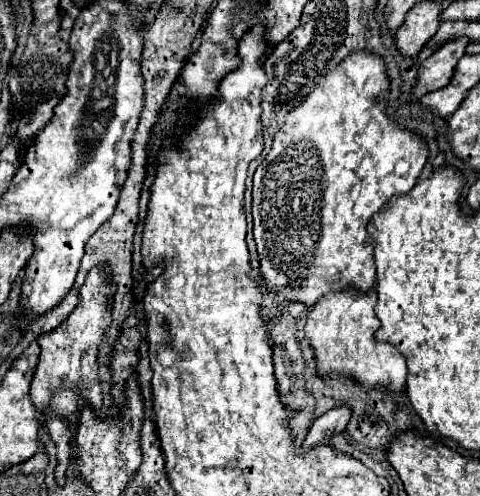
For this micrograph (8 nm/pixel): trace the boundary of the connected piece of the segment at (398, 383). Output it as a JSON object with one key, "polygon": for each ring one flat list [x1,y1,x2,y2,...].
{"polygon":[[345,289,343,293,325,295,307,315,305,339,315,351,315,369,319,375,345,375,357,381,363,389,383,389,399,395,405,389,407,365,397,347,389,343,377,343,373,333,379,329,375,315,377,295,375,289,369,295]]}

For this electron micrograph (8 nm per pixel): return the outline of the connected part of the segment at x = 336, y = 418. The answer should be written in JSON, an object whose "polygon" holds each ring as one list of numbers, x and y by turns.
{"polygon":[[335,407,331,411,327,411,325,415,321,415,319,419,313,421,307,437,303,439,303,449,311,449,311,447,319,445,323,439,343,433,349,419,351,419,351,411,347,407]]}

